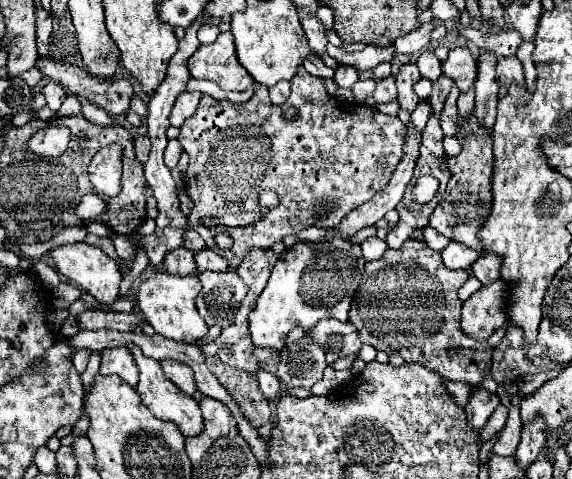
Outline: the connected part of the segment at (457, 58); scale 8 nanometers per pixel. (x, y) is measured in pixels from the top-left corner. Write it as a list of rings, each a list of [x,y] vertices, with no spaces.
[[[455,47],[449,51],[447,59],[441,63],[441,71],[457,81],[457,87],[461,93],[469,91],[469,87],[475,83],[477,77],[477,61],[471,57],[469,49]]]

